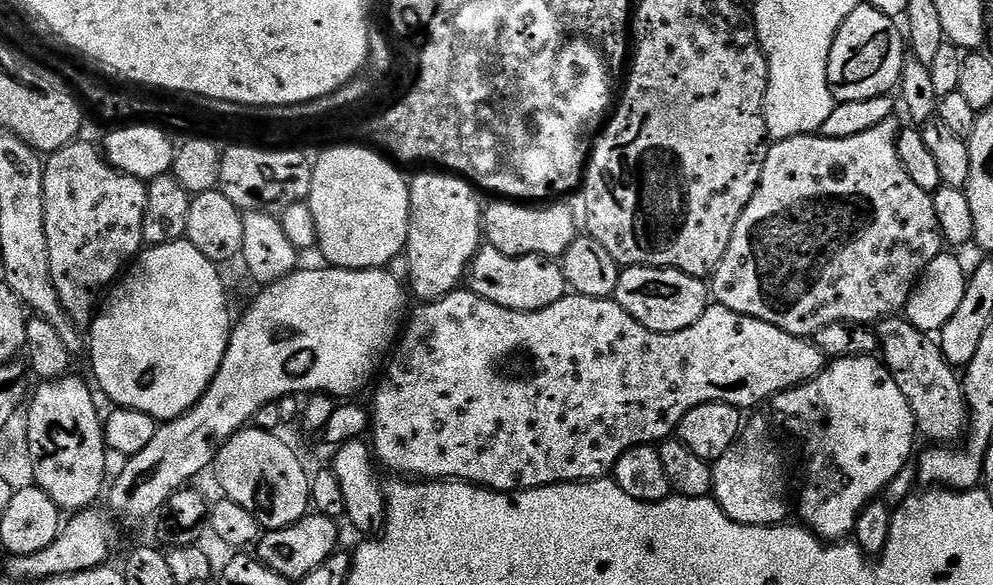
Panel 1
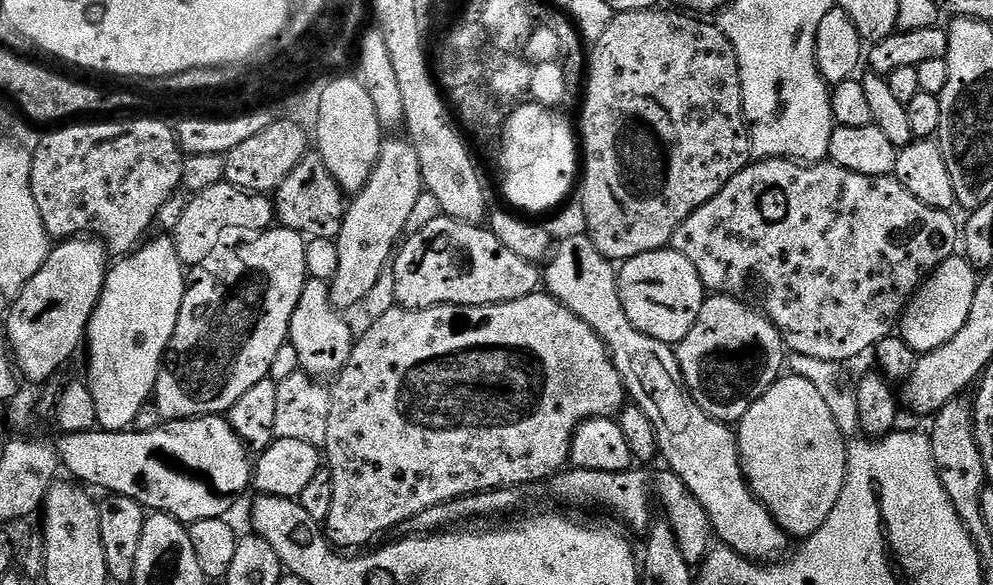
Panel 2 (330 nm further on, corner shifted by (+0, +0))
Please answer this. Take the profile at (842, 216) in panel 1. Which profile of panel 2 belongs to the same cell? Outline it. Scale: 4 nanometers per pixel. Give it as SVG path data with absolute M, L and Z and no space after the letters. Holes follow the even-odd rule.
M761 160L749 163L747 168L734 174L724 189L710 202L706 202L678 230L674 230L671 251L682 254L694 270L709 293L717 296L733 296L743 304L756 308L782 334L785 349L789 353L806 358L818 358L822 362L843 365L844 360L856 360L863 352L871 353L878 342L897 331L900 317L903 316L909 300L916 294L916 289L931 276L933 270L944 260L949 260L958 248L958 224L951 211L943 208L931 208L926 202L918 202L906 186L891 176L867 176L854 170L846 170L831 162L801 164L794 160Z

